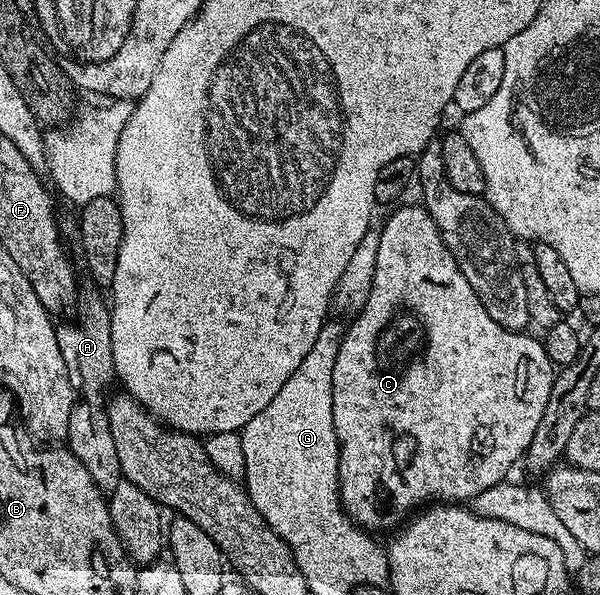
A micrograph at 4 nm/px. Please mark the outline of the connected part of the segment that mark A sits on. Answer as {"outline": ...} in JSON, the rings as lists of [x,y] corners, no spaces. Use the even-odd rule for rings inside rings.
{"outline":[[[90,297],[84,305],[84,316],[78,323],[64,323],[56,327],[58,349],[62,349],[62,361],[66,361],[66,373],[70,377],[70,385],[76,390],[76,400],[70,409],[70,425],[68,426],[66,446],[69,451],[74,453],[74,457],[78,457],[78,461],[82,461],[82,465],[86,465],[86,473],[90,473],[90,477],[94,477],[94,485],[98,485],[98,489],[105,493],[111,493],[122,482],[118,448],[114,446],[114,433],[110,433],[106,394],[104,395],[104,390],[111,383],[114,383],[116,369],[112,356],[111,320],[112,316],[107,302]]]}

